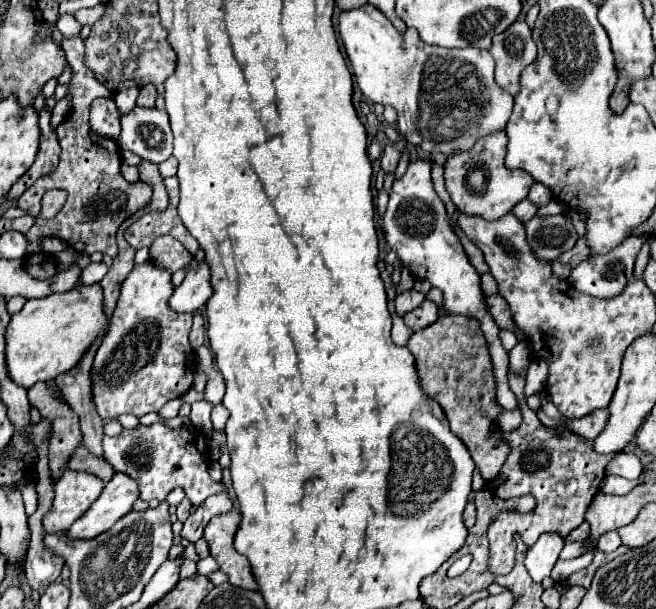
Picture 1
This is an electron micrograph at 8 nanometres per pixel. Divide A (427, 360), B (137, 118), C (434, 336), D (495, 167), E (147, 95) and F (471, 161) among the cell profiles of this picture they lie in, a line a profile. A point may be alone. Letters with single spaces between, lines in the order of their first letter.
A C
B
D F
E

